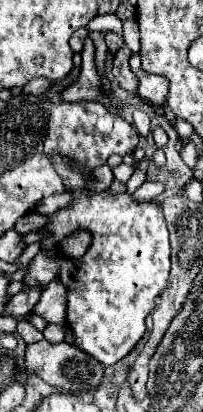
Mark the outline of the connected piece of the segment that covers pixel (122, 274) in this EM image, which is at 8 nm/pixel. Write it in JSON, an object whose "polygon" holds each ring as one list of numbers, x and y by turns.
{"polygon":[[56,152,50,158,66,192,72,194,72,204,46,216,48,222,40,228,46,230,40,248,52,256,52,252,58,252,62,238,78,230,88,230,92,234,92,244,82,258,70,258,66,254,56,254,52,258,58,262,58,280,66,286,66,326,74,334,74,346,100,364,112,366,144,336,144,320,154,308,156,296,166,288,170,242,164,214,156,202,136,202,128,192,110,194,110,190,104,190,100,194,90,194,90,170,76,168,70,158]]}

